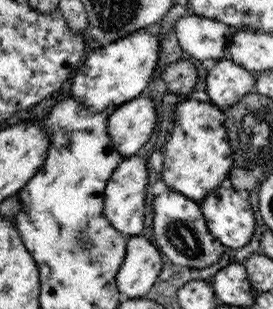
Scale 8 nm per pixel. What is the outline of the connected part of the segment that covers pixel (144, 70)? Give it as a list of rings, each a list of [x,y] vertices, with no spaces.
[[[145,29],[134,31],[128,38],[118,40],[110,45],[93,51],[84,65],[77,71],[76,78],[71,83],[72,98],[78,99],[85,109],[93,113],[107,111],[112,115],[117,107],[135,99],[149,81],[159,63],[159,37],[147,33]]]

